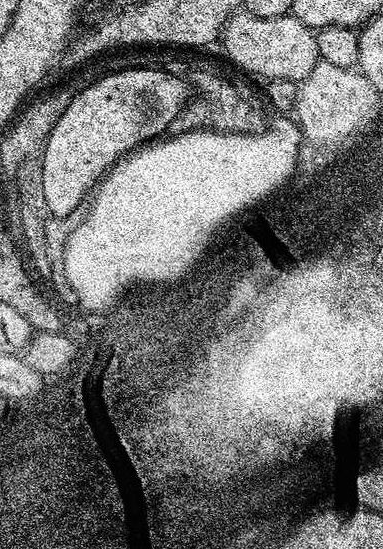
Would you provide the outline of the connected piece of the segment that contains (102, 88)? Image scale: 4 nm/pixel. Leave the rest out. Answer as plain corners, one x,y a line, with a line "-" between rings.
119,68
117,70
116,74
107,74
104,78
97,79
92,86
85,87
83,91
80,89
78,93
76,93
75,99
69,104
69,108
65,108
61,120
57,120
57,124
53,128
53,136
49,136
49,144
45,148
45,160
43,161
43,171
45,172
45,204
47,205
48,215
54,216
56,219
66,219
66,214
73,213
74,210
82,204
83,197
85,197
87,193
88,197
88,195
98,187
101,179
116,163
126,159
132,152
138,151
144,144
166,135
169,124
172,123
173,119
182,112
184,106
189,102
189,95
187,96
187,90
189,91
188,83
184,81
183,78
182,80
179,79
175,74
166,74
163,70
145,70
145,68

